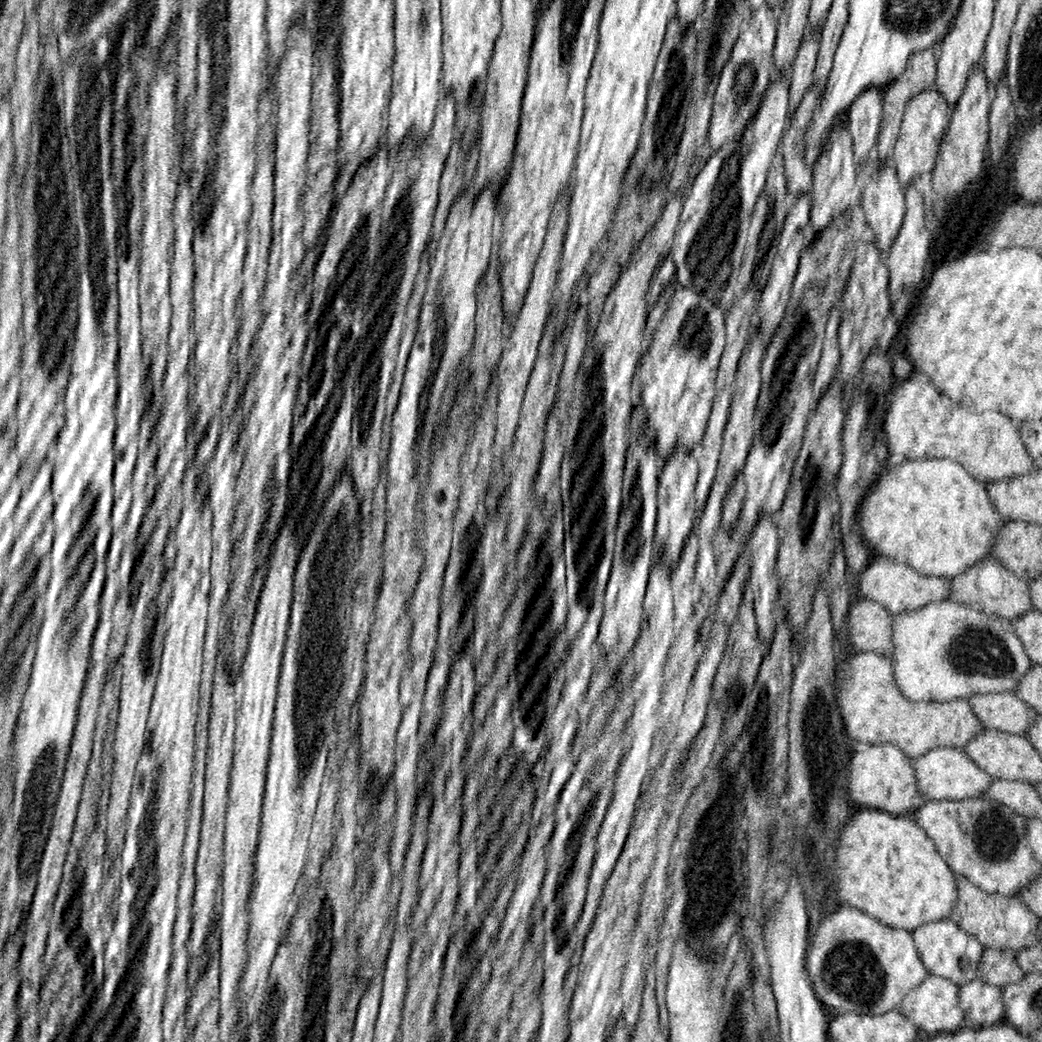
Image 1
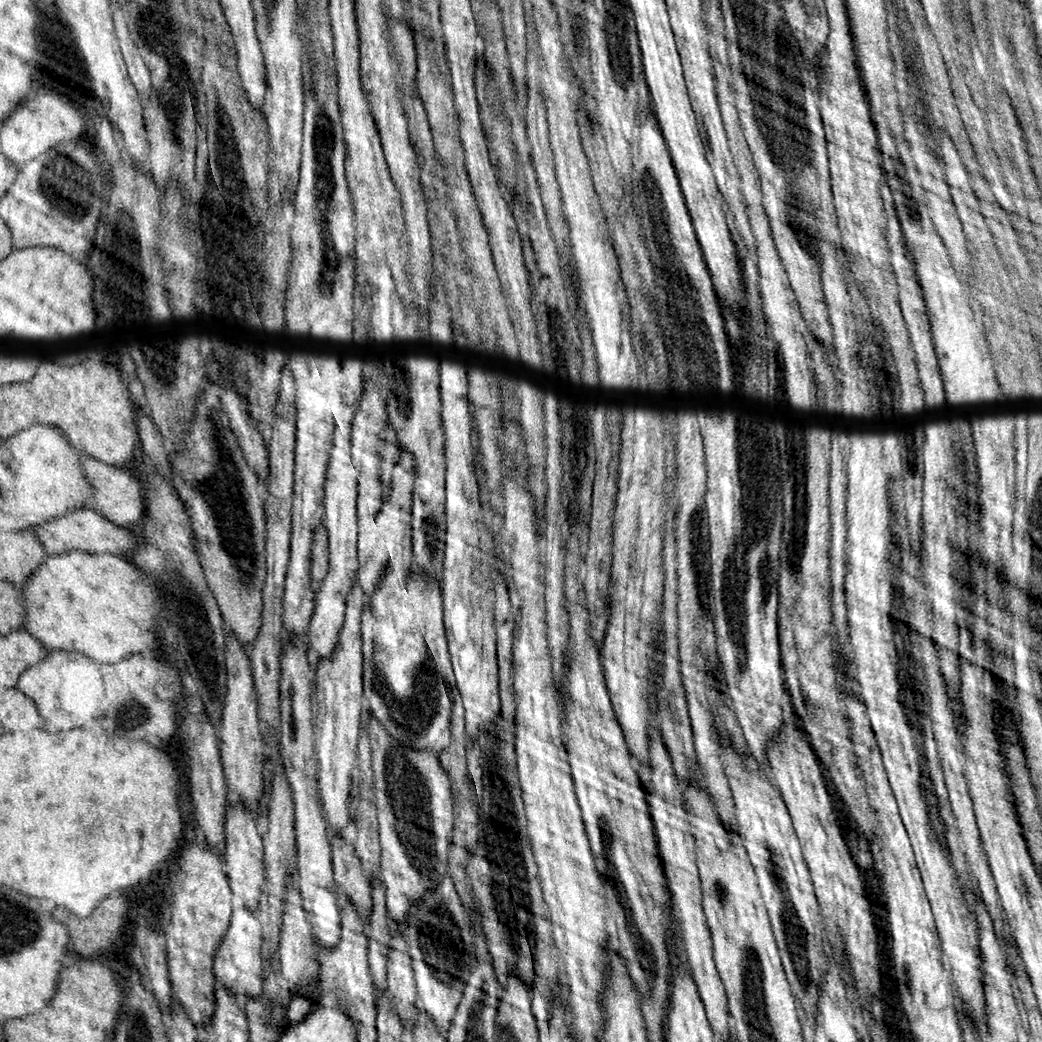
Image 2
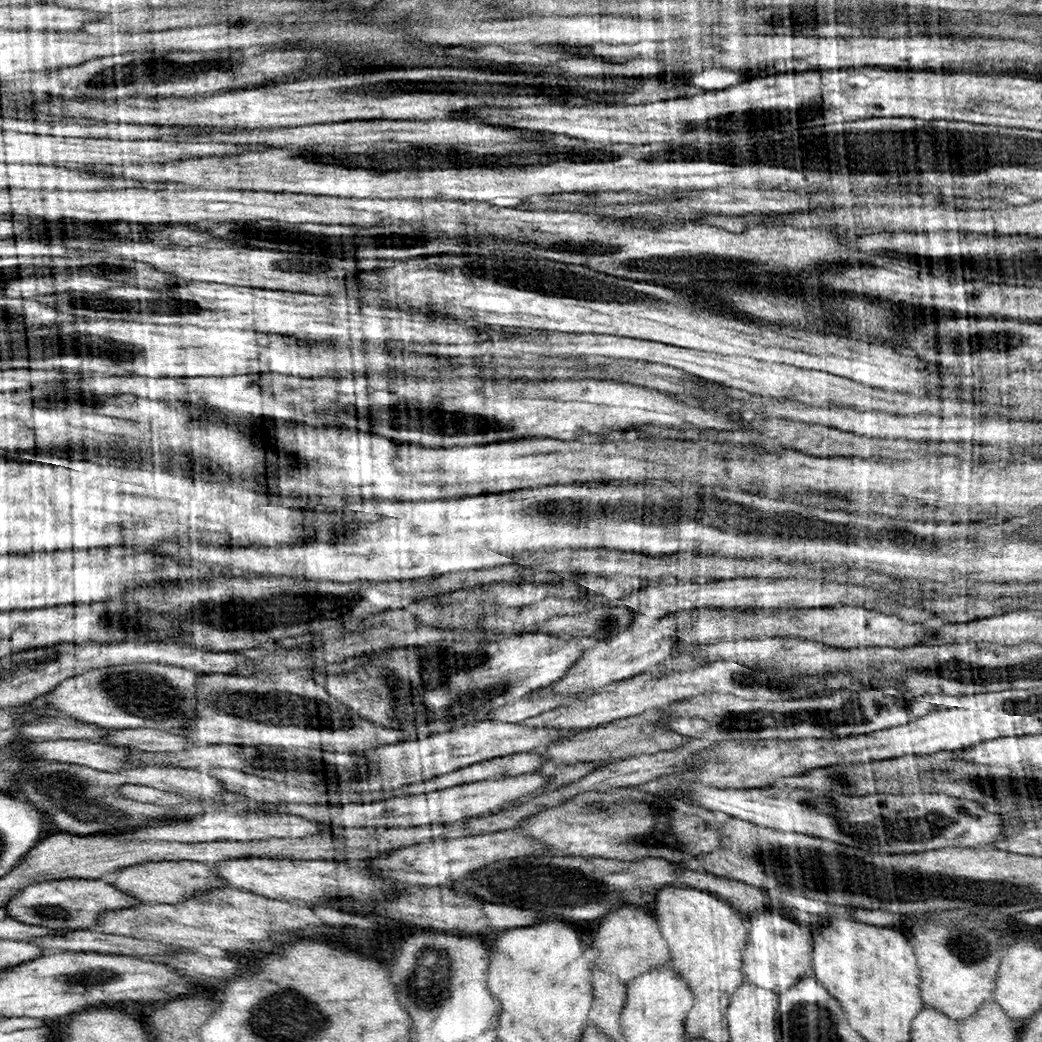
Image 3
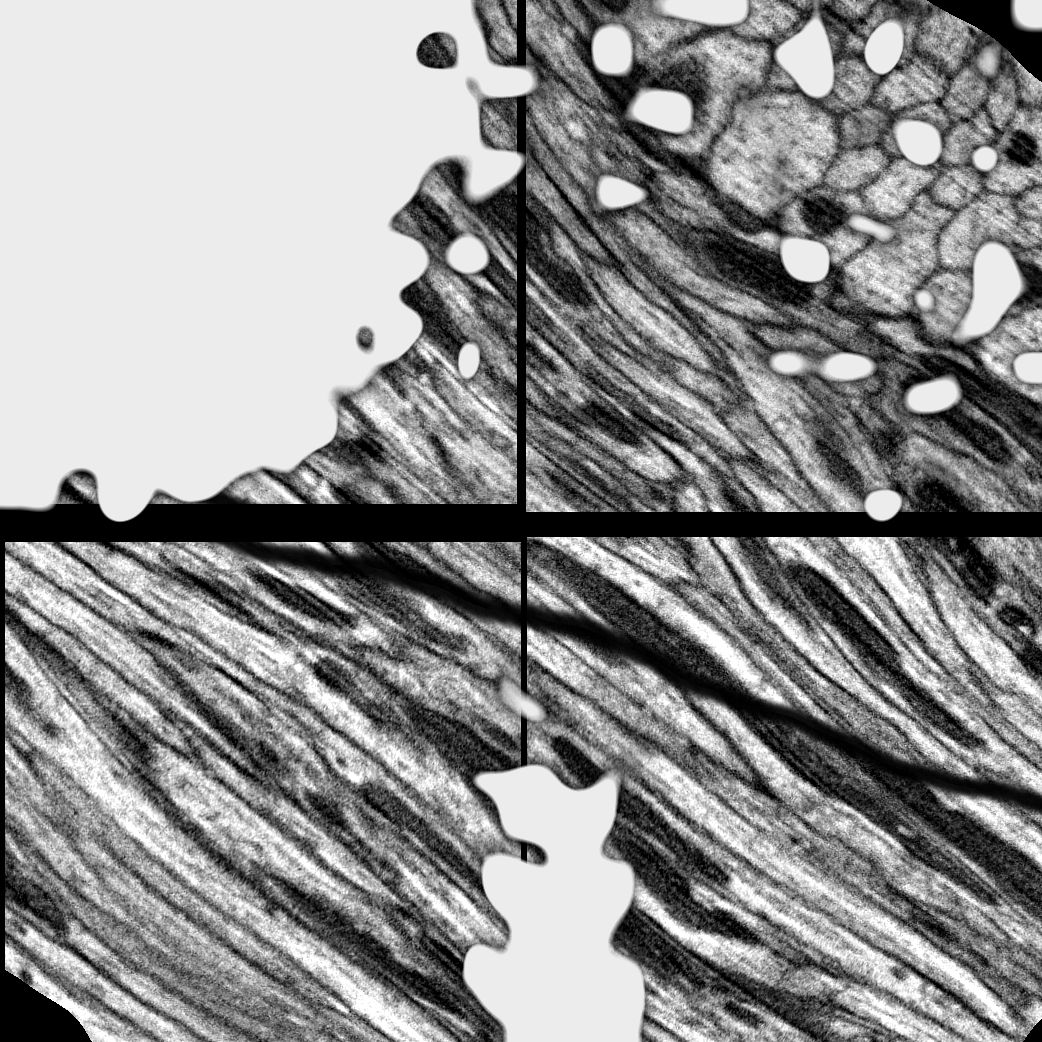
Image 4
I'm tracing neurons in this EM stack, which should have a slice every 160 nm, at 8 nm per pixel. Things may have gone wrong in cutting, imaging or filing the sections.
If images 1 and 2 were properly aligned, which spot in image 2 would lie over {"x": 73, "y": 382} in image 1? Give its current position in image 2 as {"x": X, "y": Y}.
{"x": 1020, "y": 510}

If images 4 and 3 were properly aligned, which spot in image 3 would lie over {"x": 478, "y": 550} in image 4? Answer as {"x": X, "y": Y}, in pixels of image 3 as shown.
{"x": 474, "y": 480}

